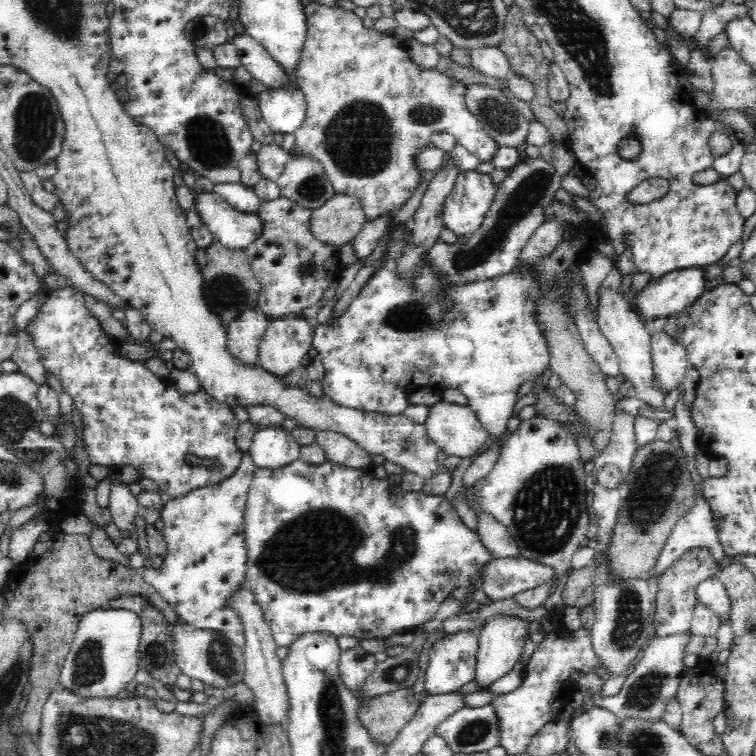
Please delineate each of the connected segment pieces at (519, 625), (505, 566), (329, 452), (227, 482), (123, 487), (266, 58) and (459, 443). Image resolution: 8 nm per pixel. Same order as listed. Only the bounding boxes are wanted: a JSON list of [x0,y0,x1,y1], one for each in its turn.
[[475,614,530,690],[480,556,554,602],[315,429,372,469],[143,451,256,650],[108,479,137,537],[230,31,288,88],[425,401,488,458]]

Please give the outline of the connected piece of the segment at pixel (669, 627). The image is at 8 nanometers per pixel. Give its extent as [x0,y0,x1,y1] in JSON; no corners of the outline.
[652,546,720,636]

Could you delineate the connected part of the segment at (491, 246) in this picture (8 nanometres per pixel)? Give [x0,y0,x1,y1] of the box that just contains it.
[428,157,562,285]

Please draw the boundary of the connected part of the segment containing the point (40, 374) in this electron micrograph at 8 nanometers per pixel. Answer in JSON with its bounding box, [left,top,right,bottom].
[11,331,46,385]

